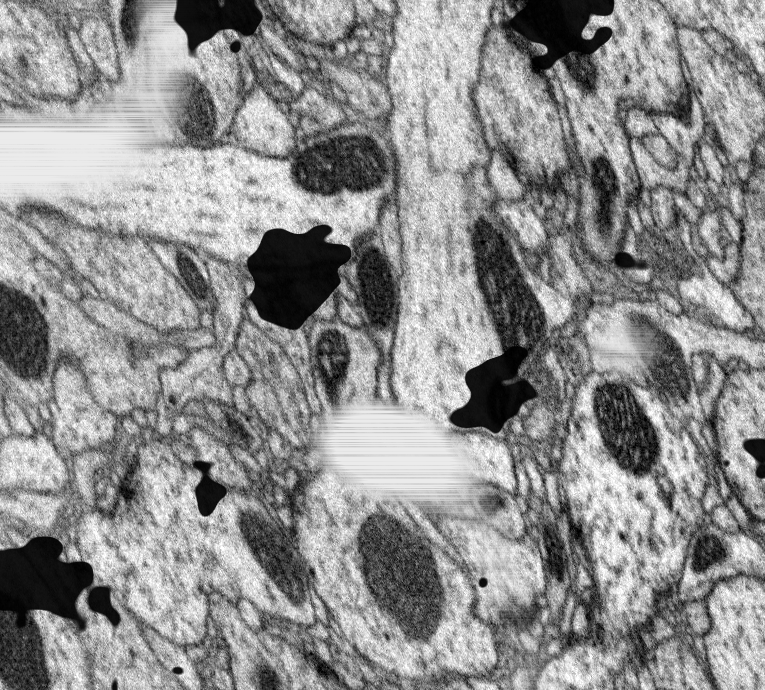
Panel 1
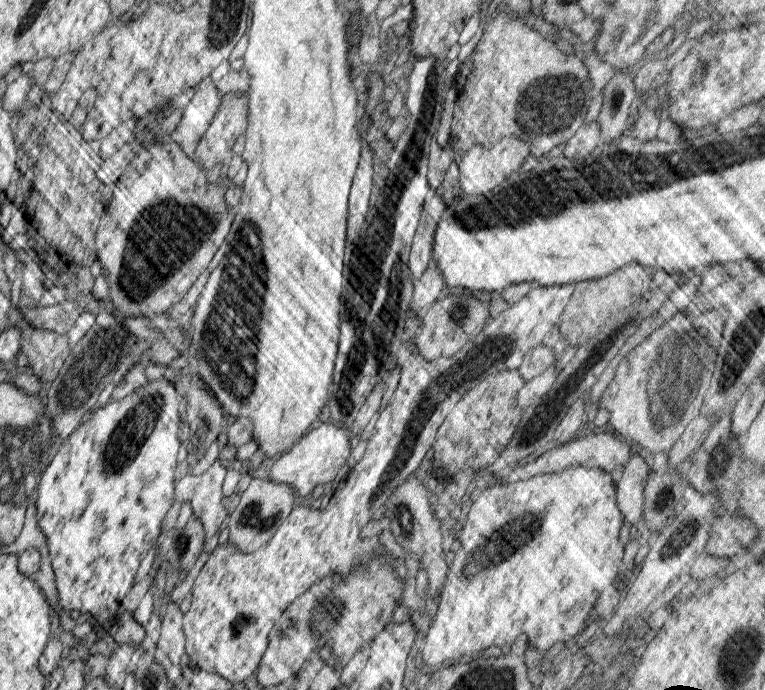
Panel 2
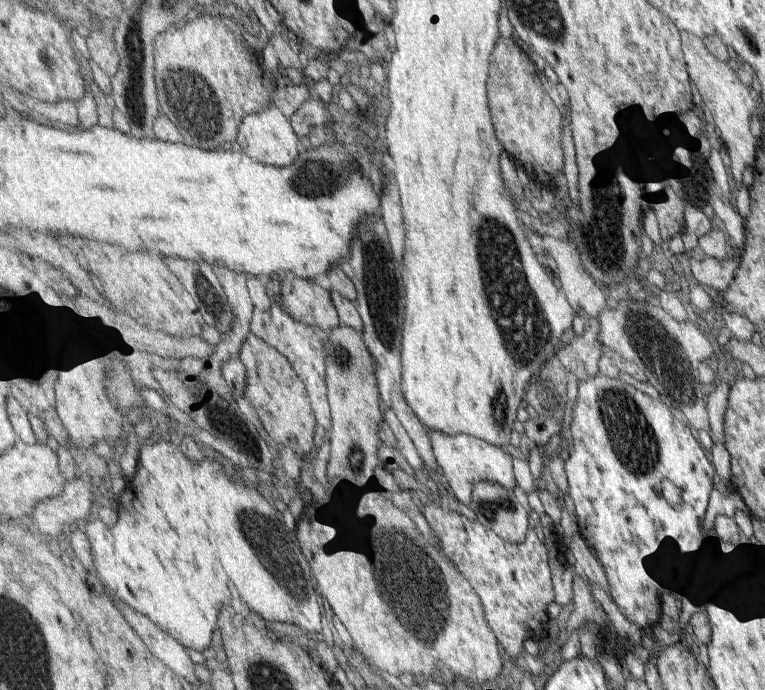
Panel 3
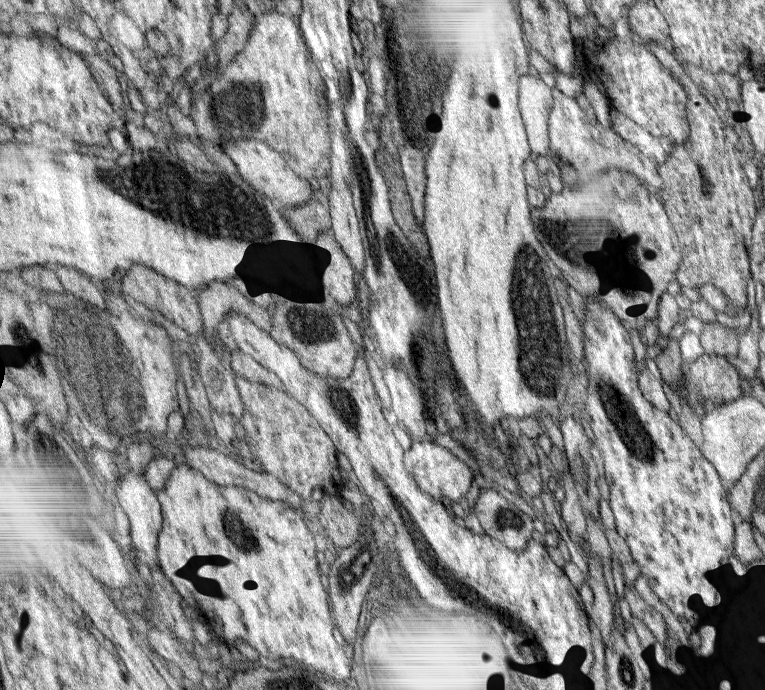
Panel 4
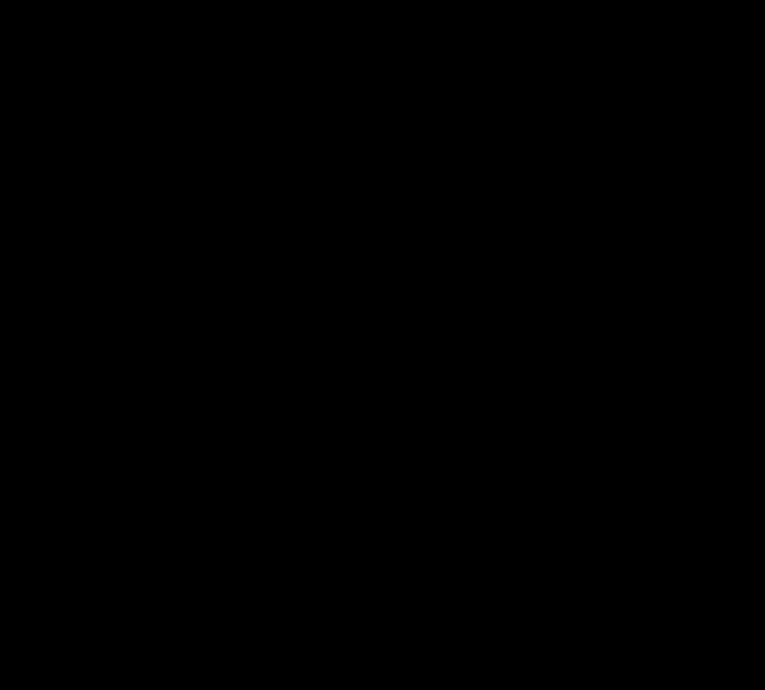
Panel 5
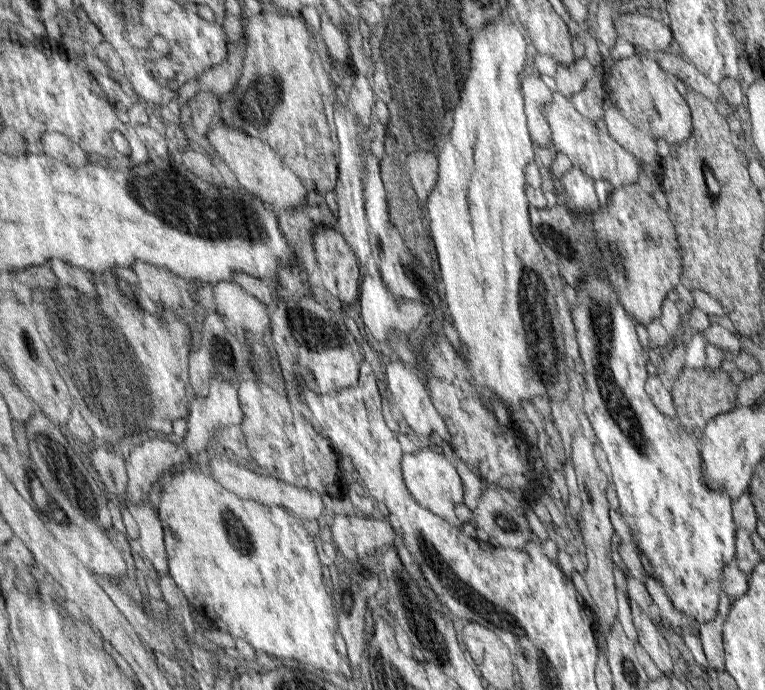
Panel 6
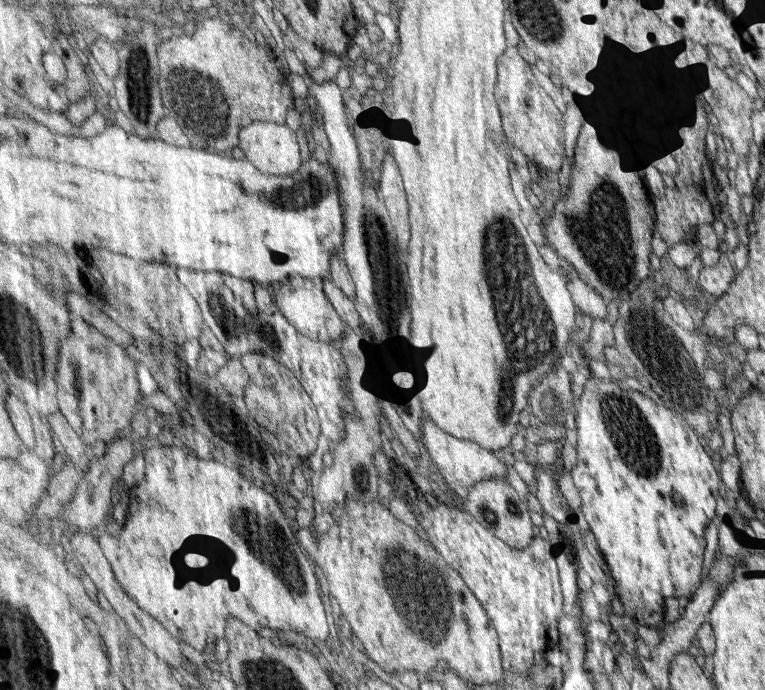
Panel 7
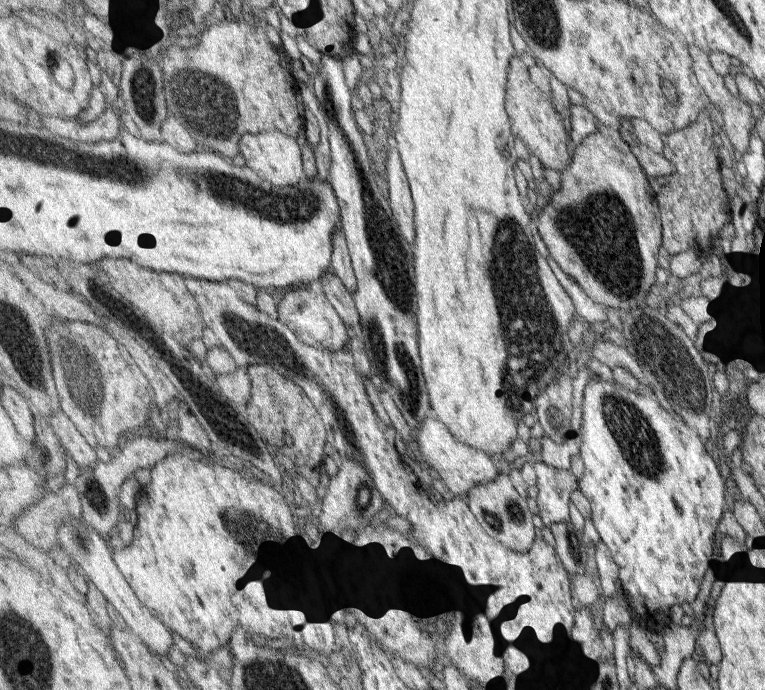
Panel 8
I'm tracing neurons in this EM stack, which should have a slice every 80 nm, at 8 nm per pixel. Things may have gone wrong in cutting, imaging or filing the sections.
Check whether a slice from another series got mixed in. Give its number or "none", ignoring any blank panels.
none

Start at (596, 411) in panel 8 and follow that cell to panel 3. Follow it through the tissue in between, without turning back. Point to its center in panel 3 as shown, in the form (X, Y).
(624, 442)

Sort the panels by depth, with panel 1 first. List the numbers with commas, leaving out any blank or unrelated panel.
1, 3, 7, 8, 2, 4, 6

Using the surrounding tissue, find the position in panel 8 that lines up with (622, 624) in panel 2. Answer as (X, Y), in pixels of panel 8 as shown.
(142, 624)

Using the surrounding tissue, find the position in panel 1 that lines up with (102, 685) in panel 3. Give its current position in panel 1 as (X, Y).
(102, 685)

